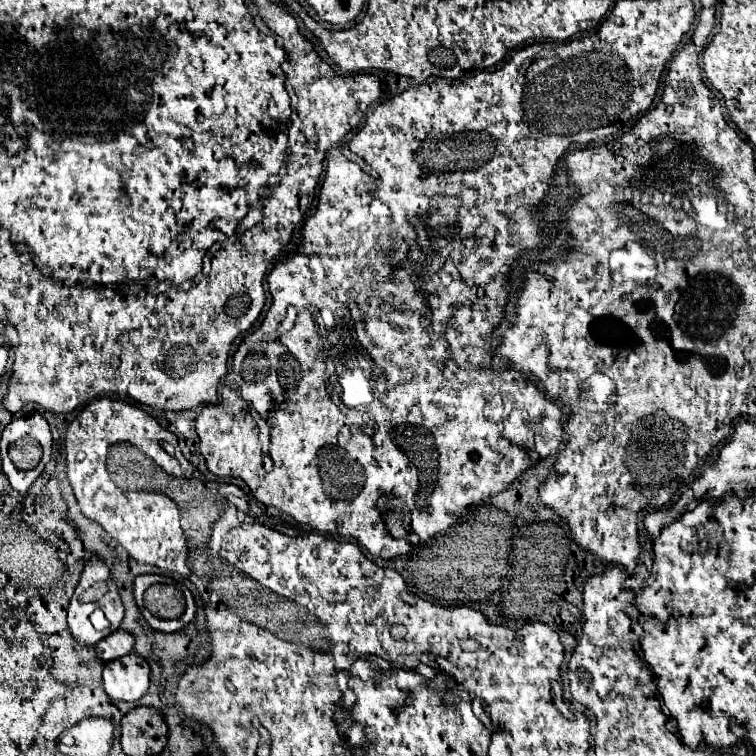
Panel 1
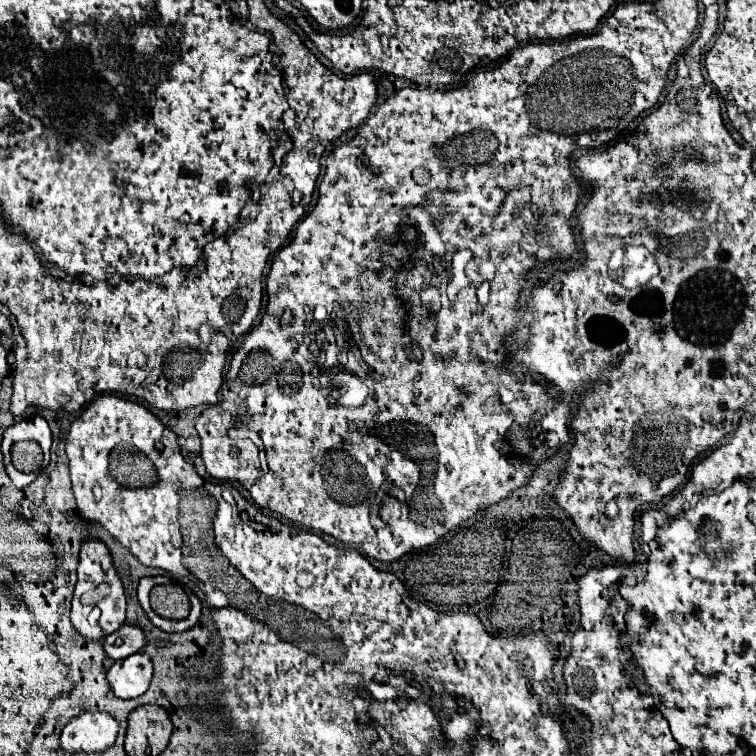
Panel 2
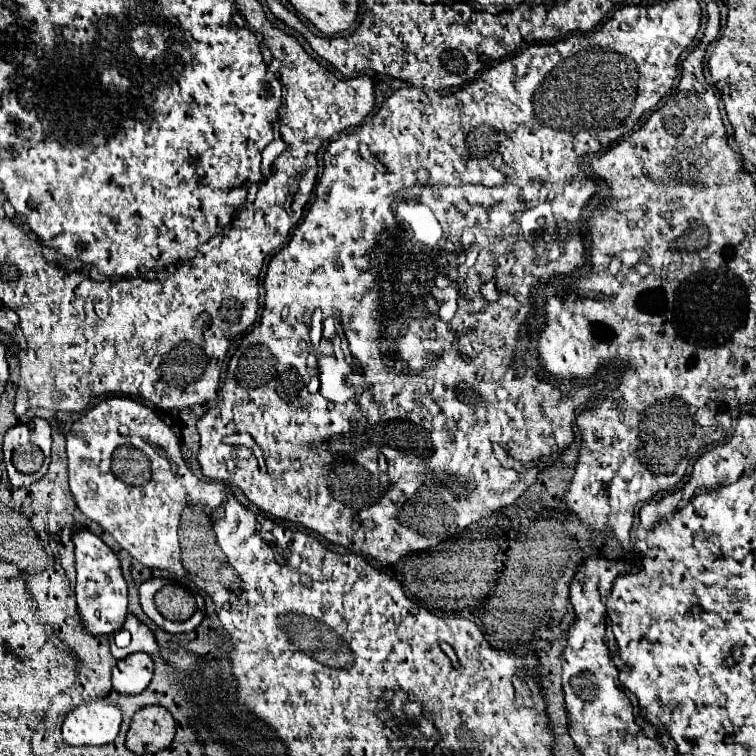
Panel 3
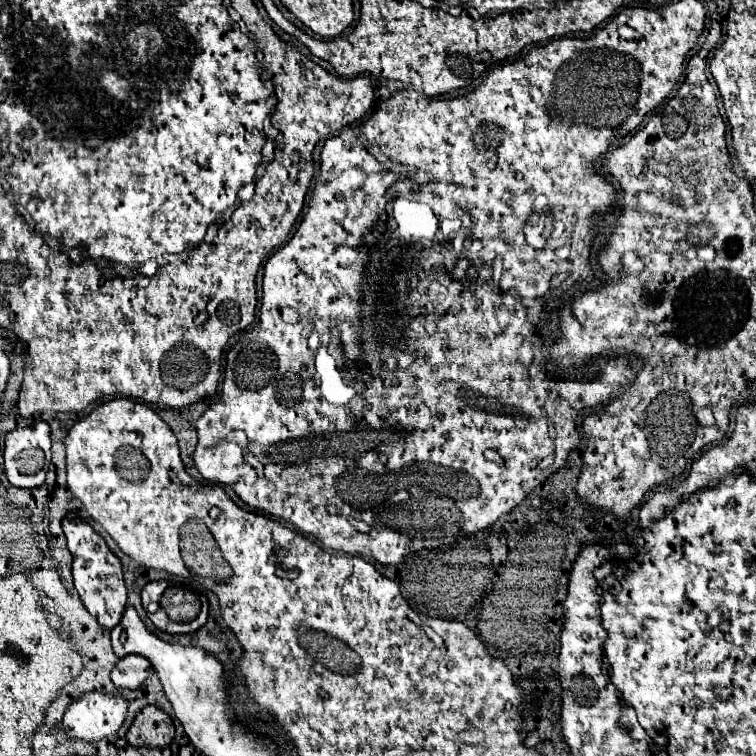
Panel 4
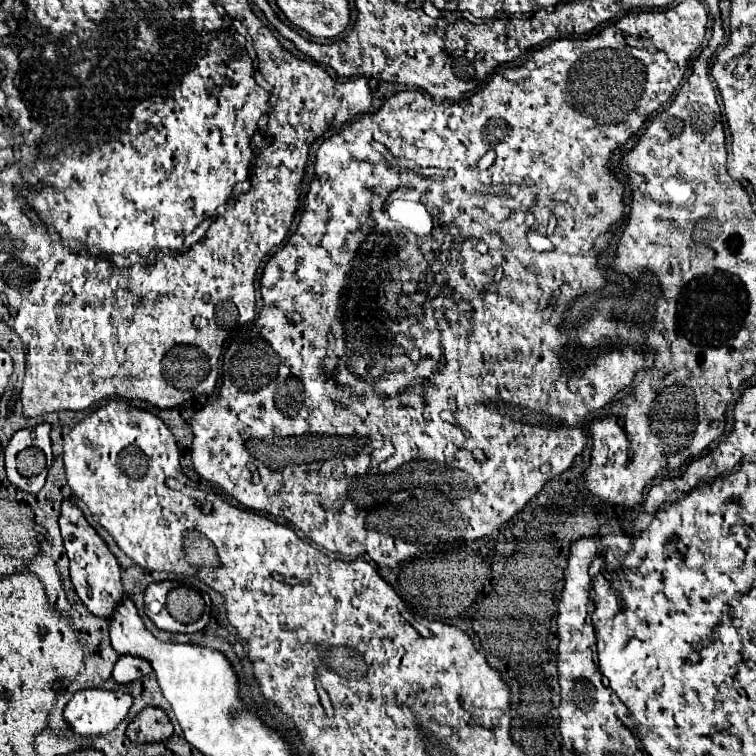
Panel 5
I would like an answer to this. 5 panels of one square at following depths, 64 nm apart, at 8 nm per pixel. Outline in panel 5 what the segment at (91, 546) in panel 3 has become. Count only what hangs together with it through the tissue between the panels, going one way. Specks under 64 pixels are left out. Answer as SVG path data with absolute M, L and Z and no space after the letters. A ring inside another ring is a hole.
M66 500L62 504L60 530L62 530L62 538L64 538L64 548L70 558L72 584L74 584L80 600L94 616L110 620L112 612L116 610L116 604L120 604L120 600L124 600L124 588L122 588L122 580L120 580L118 560L108 550L106 542L96 534L96 530L86 522L82 510L76 508L70 500Z

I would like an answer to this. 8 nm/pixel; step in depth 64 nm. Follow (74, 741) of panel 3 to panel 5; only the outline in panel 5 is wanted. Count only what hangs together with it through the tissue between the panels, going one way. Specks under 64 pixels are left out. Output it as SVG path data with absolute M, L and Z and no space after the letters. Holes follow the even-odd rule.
M100 688L80 690L64 708L64 720L80 736L112 732L132 706L130 694L116 694Z

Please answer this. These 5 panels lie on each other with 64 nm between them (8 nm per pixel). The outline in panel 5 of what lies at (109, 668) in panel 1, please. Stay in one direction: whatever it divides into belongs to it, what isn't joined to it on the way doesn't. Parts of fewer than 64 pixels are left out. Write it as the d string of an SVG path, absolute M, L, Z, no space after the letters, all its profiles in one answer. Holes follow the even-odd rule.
M120 656L114 666L112 678L118 684L130 684L132 680L138 680L140 676L150 674L150 672L152 672L152 668L146 660L138 658L138 656Z

